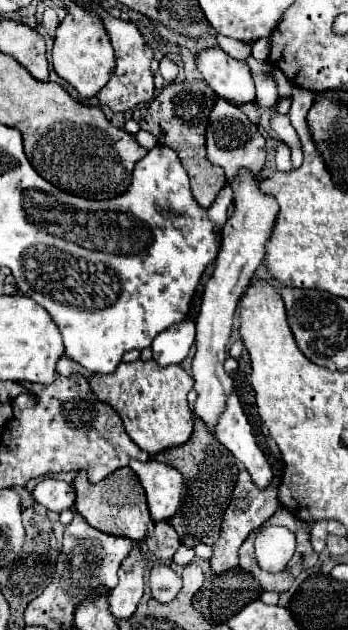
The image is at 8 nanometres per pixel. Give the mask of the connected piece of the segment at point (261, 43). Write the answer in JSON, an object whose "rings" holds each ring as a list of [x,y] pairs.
{"rings":[[[261,38],[261,40],[257,40],[255,44],[253,44],[253,56],[257,58],[257,60],[267,60],[269,58],[269,46],[271,46],[271,40],[269,38]]]}

